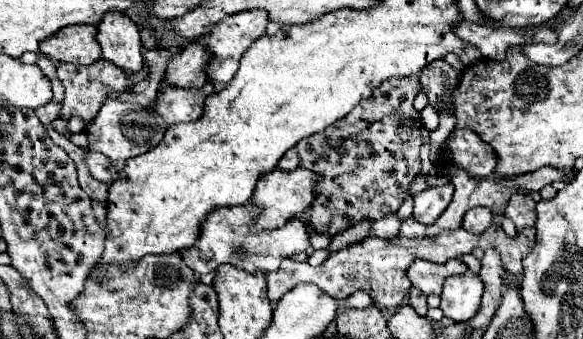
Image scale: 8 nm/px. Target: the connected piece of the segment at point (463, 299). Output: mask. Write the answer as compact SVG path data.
M454 275L448 277L442 291L442 305L446 317L452 321L468 321L480 309L484 283L478 275Z

